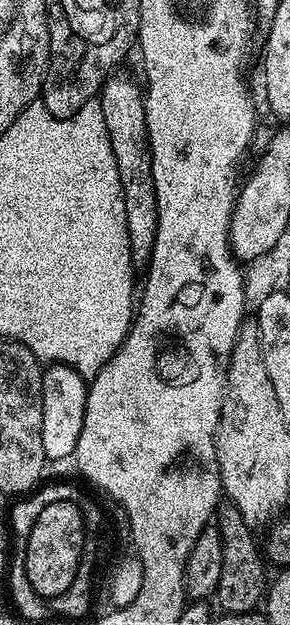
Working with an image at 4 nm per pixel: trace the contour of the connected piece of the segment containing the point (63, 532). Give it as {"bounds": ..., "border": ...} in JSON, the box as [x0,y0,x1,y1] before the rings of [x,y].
{"bounds":[22,501,86,600],"border":[[[55,501],[38,514],[34,527],[26,534],[22,550],[26,557],[26,577],[30,577],[30,585],[43,597],[52,600],[66,589],[70,589],[70,581],[80,568],[80,558],[84,556],[86,546],[86,528],[84,515],[70,501]]]}

